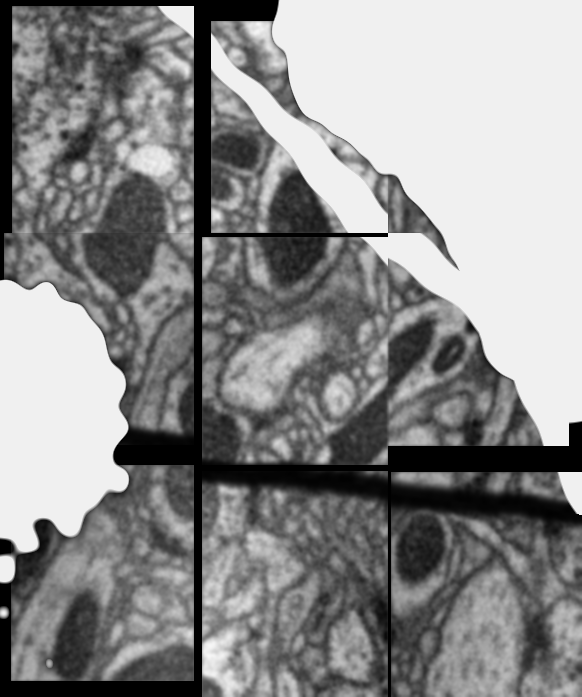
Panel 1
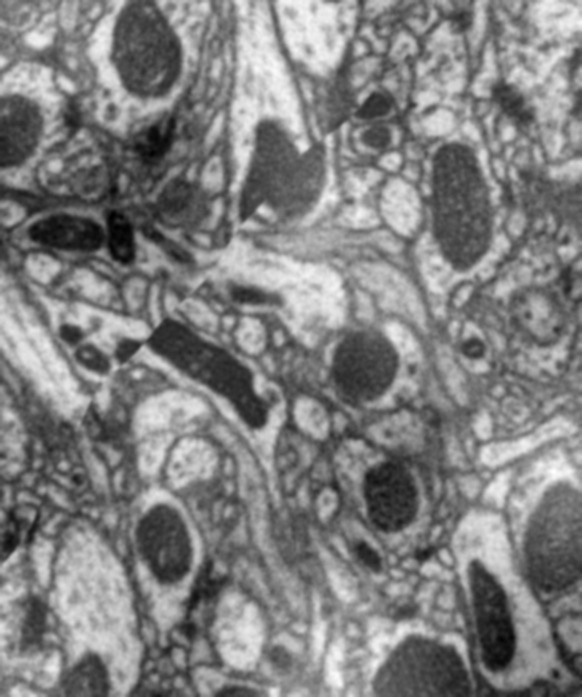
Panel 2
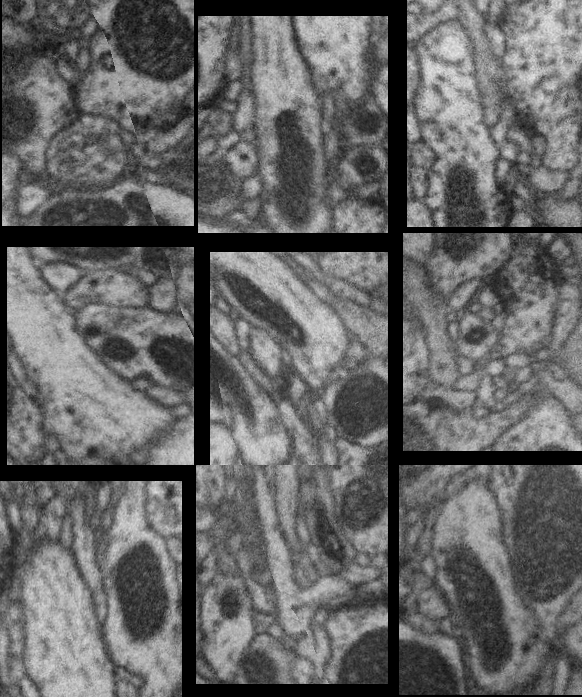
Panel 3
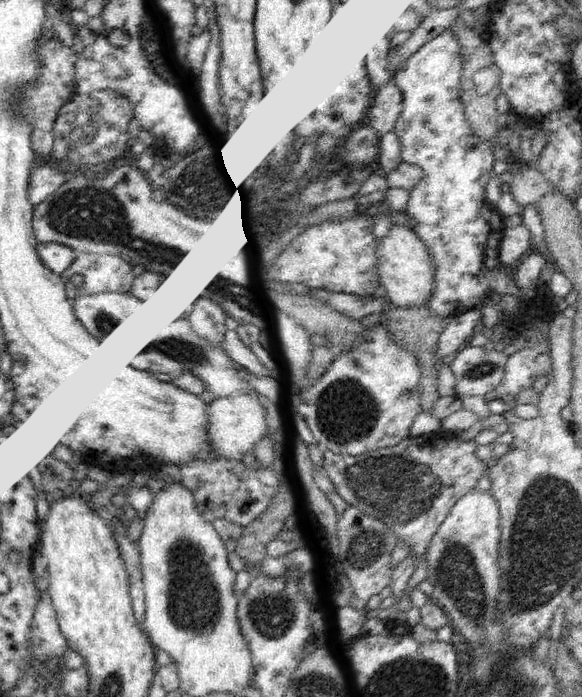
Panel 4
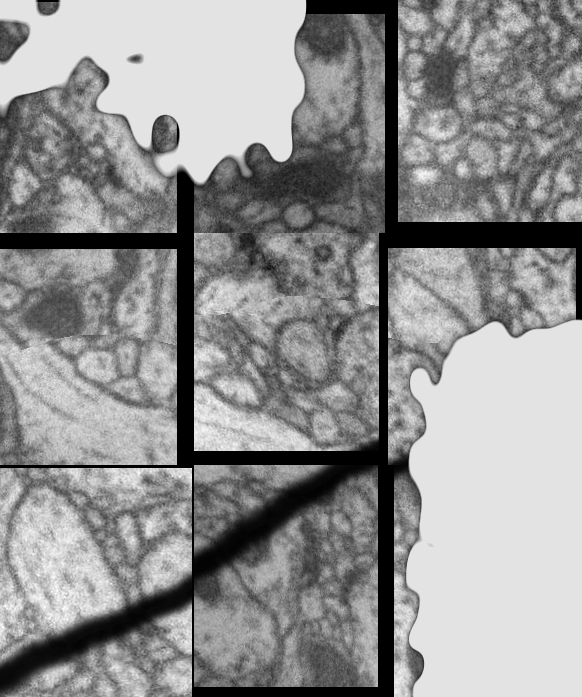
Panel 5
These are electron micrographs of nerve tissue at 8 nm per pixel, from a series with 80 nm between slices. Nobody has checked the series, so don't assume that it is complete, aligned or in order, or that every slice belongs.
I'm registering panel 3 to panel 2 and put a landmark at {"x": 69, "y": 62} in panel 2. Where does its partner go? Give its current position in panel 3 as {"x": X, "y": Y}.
{"x": 72, "y": 55}

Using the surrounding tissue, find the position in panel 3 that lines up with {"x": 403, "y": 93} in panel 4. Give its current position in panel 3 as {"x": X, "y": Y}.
{"x": 421, "y": 62}

